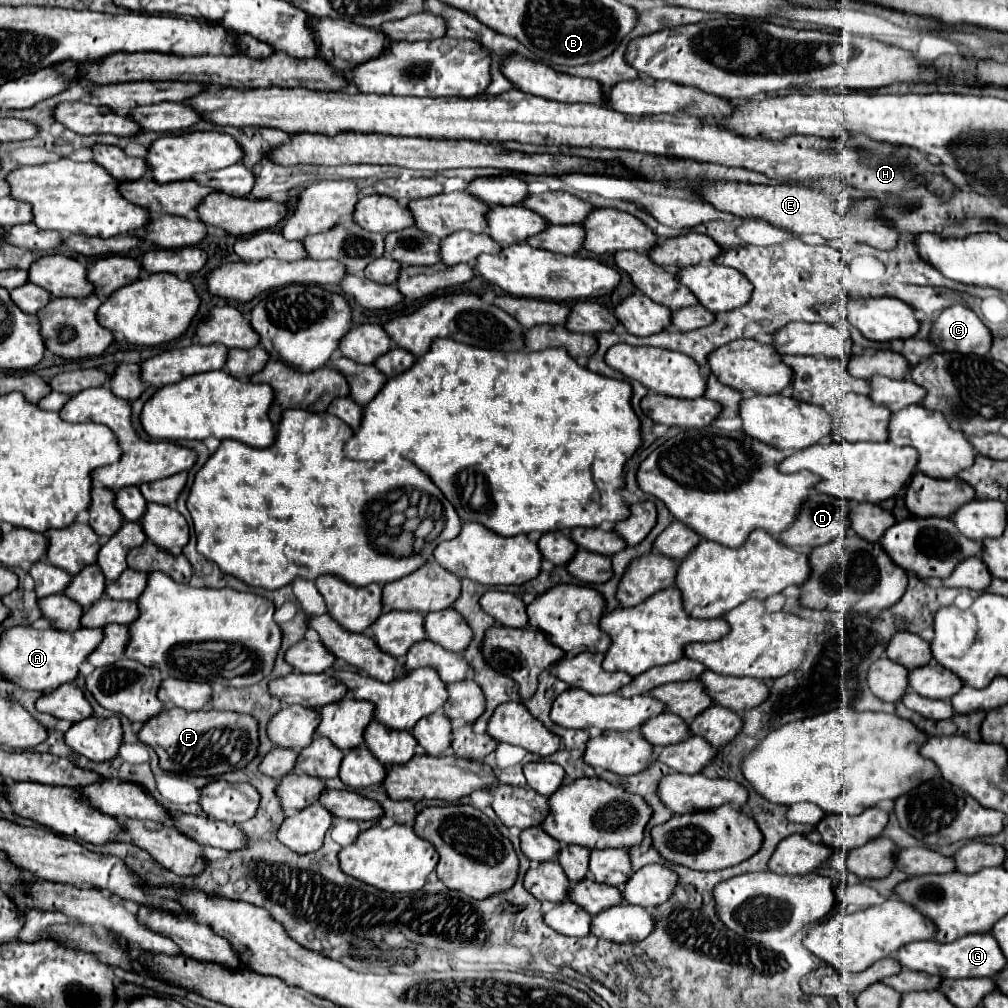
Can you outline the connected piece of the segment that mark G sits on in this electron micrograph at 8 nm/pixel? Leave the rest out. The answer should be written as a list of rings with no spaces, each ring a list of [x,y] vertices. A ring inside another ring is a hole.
[[[978,933],[978,935],[966,935],[962,939],[956,939],[954,943],[938,943],[938,941],[916,941],[904,945],[896,959],[902,963],[902,967],[910,971],[924,971],[930,975],[940,975],[944,979],[964,979],[964,977],[994,977],[1002,967],[1006,967],[1006,957],[1002,955],[996,939],[990,933]]]

